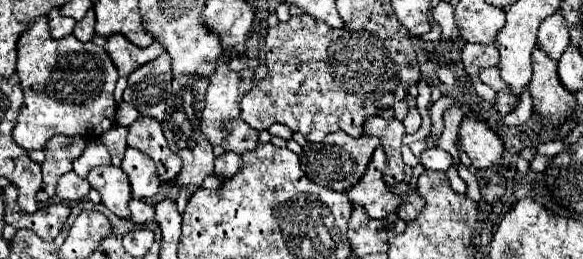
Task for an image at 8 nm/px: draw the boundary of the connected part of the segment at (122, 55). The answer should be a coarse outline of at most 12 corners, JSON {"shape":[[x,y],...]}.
{"shape":[[122,34],[108,38],[106,50],[120,76],[164,52],[162,42],[134,46]]}

